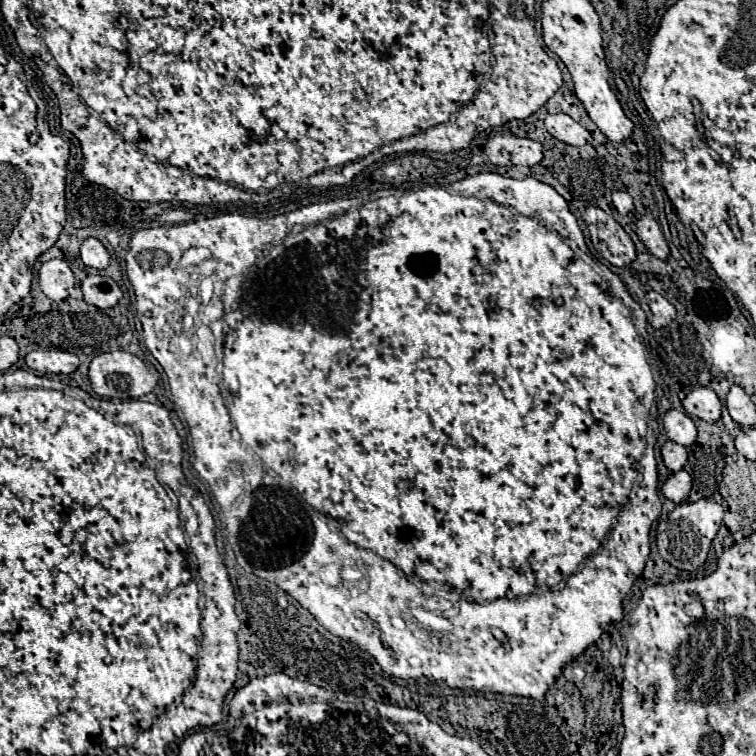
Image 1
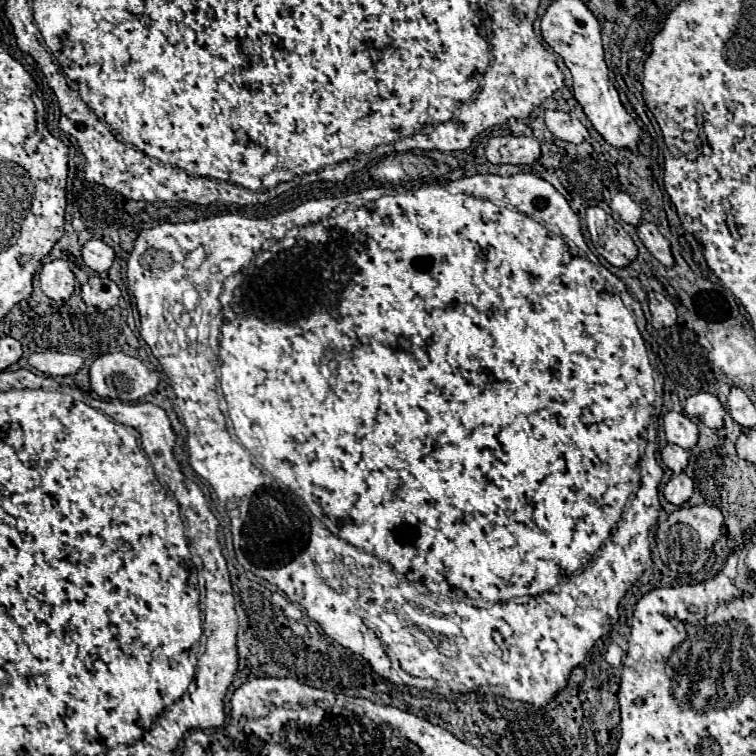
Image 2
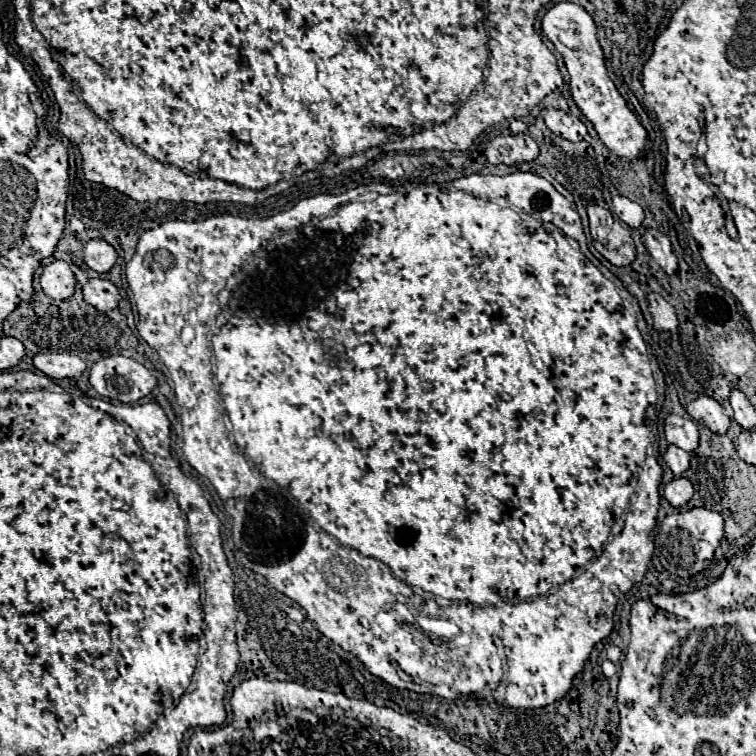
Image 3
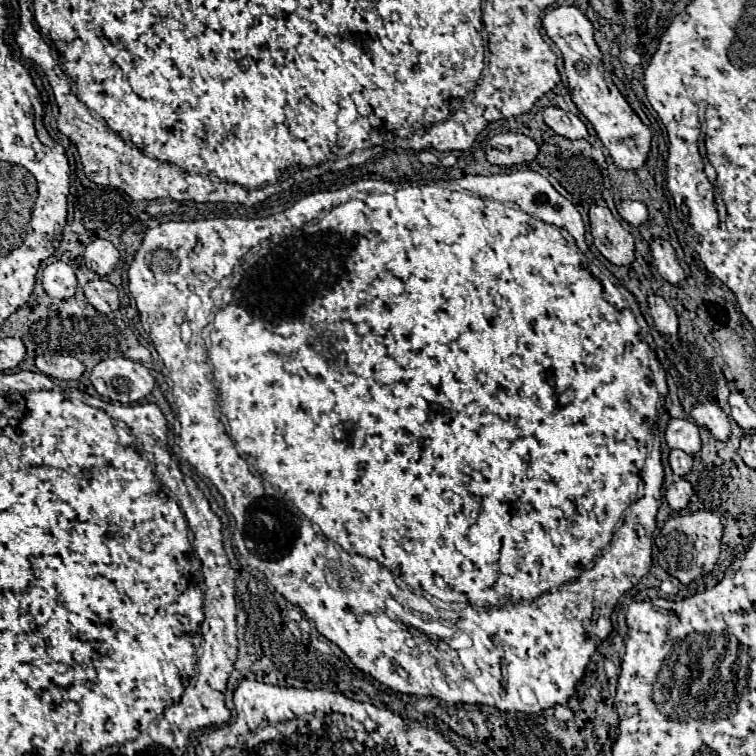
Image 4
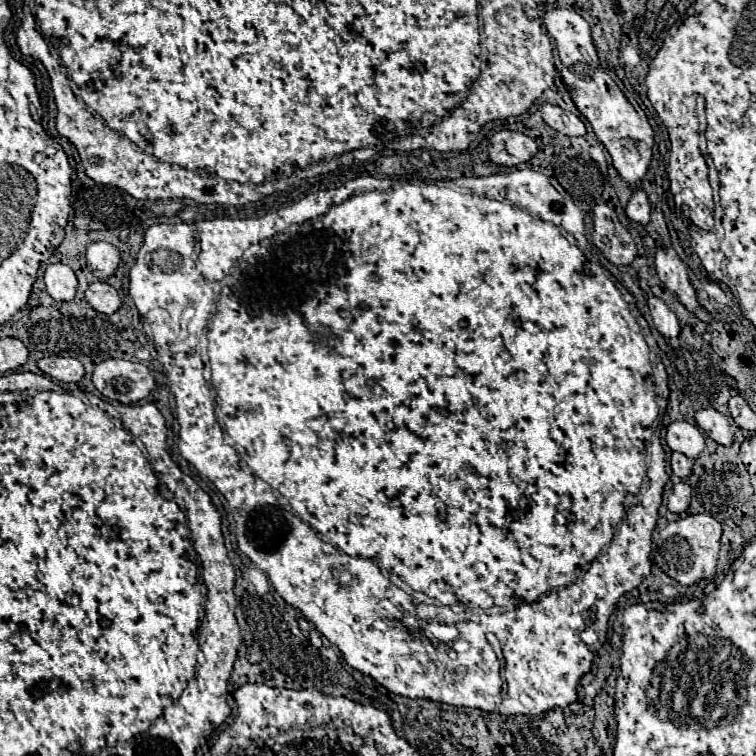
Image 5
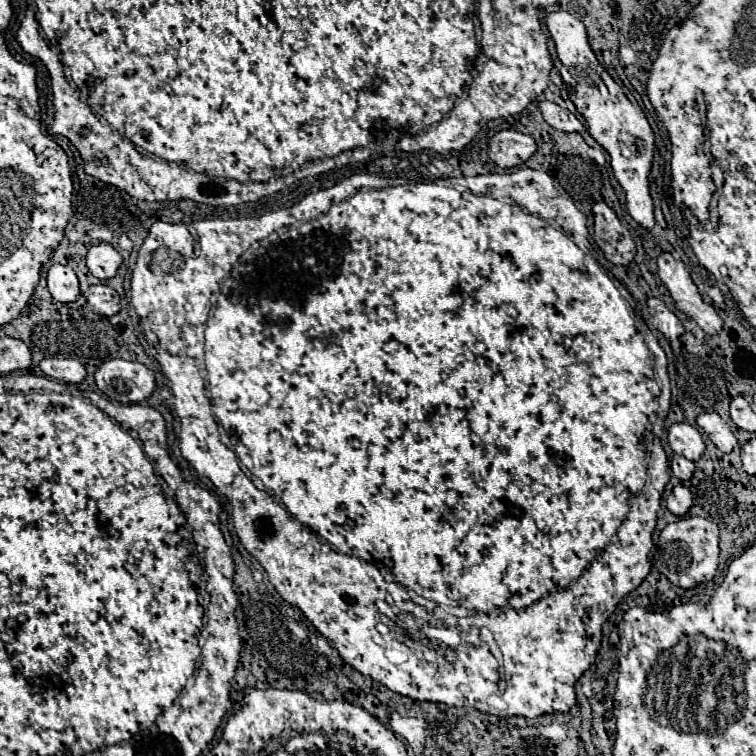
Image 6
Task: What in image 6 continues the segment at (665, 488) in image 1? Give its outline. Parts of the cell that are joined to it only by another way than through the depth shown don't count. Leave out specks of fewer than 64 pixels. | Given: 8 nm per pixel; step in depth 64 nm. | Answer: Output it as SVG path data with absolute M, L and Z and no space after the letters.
M684 484L674 486L672 494L666 500L666 506L668 506L668 510L674 516L686 516L688 510L690 510L690 506L692 506L692 494L690 494L690 490Z

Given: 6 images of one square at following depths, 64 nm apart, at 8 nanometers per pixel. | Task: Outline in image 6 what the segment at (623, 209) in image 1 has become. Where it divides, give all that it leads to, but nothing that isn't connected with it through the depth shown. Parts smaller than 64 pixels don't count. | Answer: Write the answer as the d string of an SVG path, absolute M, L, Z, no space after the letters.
M556 10L546 16L546 26L556 44L556 54L562 62L562 80L570 86L570 100L584 116L592 138L610 154L610 164L622 188L626 190L626 210L642 226L654 226L654 206L648 192L648 176L654 154L654 132L644 116L626 98L622 88L600 68L586 34L586 26L570 12Z

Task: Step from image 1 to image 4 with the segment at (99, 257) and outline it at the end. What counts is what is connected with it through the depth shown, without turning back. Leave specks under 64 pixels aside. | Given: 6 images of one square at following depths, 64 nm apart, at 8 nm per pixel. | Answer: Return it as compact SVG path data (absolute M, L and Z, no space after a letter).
M94 240L84 250L84 262L100 276L108 276L118 264L118 250L108 240Z

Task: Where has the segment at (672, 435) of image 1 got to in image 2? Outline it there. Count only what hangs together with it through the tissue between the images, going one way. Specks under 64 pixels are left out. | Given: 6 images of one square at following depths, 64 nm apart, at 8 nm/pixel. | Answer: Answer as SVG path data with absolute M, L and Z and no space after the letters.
M680 412L664 414L664 432L668 442L678 444L684 450L690 450L698 440L696 424L686 414L680 414Z

